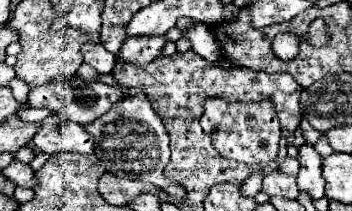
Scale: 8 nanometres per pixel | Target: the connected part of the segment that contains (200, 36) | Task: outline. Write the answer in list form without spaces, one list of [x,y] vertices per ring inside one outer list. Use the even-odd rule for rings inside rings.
[[[197,24],[197,26],[193,26],[191,30],[183,32],[183,36],[191,40],[193,52],[197,52],[203,60],[207,60],[207,62],[217,62],[217,60],[223,56],[223,50],[221,50],[221,46],[217,44],[217,38],[215,38],[215,34],[213,34],[213,30],[211,30],[209,26]]]

